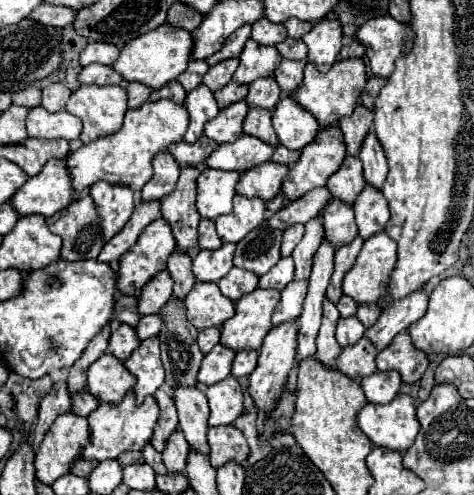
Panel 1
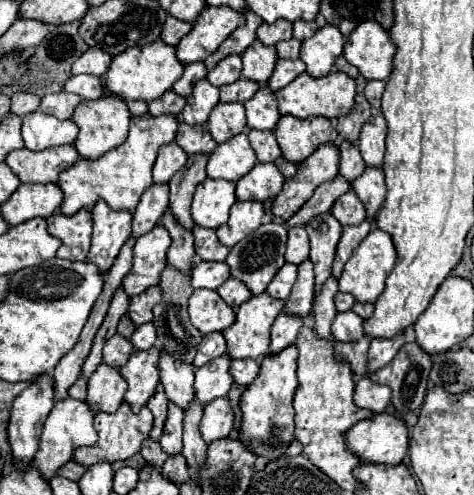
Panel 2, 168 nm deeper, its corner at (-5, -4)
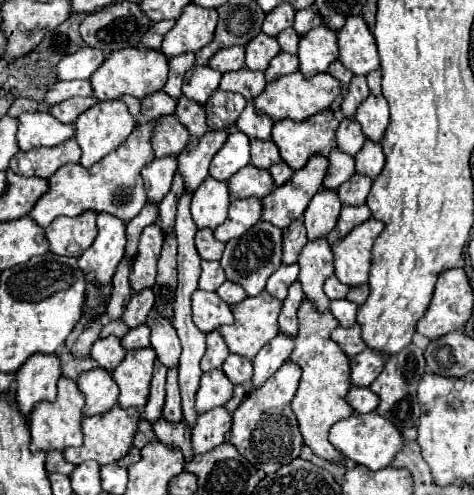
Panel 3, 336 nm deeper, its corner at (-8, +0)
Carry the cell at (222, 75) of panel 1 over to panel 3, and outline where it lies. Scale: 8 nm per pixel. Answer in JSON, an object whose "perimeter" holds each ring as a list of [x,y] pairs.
{"perimeter":[[[244,46],[220,50],[216,56],[212,56],[208,66],[222,72],[222,74],[224,72],[236,72],[236,70],[244,68]]]}

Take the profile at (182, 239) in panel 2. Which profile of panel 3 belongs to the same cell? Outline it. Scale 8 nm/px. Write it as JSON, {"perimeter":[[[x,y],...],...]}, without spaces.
{"perimeter":[[[176,172],[174,176],[174,184],[172,190],[164,196],[164,200],[160,202],[158,210],[160,210],[160,228],[164,232],[172,232],[174,234],[174,220],[176,220],[176,200],[184,194],[184,182],[180,178],[180,174]]]}

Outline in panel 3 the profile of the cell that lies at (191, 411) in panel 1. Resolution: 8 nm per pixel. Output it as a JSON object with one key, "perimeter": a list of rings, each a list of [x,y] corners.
{"perimeter":[[[150,312],[146,324],[152,330],[152,348],[158,354],[158,360],[166,368],[176,368],[180,362],[180,340],[176,336],[176,330],[172,328],[170,320],[160,318],[158,312]]]}

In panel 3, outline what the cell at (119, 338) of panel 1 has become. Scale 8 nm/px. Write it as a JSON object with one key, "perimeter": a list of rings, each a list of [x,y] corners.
{"perimeter":[[[116,336],[100,338],[92,346],[92,358],[98,360],[98,364],[102,368],[106,368],[108,372],[112,372],[114,368],[118,368],[120,362],[124,360],[124,356],[126,356],[126,350],[120,344],[120,338],[116,338]]]}

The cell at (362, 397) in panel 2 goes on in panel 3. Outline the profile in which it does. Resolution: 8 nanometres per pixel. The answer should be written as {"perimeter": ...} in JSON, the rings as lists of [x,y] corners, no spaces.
{"perimeter":[[[350,388],[348,392],[348,402],[350,406],[358,412],[358,414],[368,414],[376,410],[378,404],[378,396],[370,390],[370,388]]]}

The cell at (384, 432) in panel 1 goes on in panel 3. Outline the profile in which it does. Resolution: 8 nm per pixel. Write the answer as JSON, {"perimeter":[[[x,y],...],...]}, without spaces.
{"perimeter":[[[354,414],[350,418],[344,418],[336,422],[330,428],[330,442],[352,462],[362,464],[370,470],[380,470],[384,466],[390,466],[400,448],[404,446],[404,438],[398,432],[394,424],[388,424],[388,420],[380,418],[378,414]]]}

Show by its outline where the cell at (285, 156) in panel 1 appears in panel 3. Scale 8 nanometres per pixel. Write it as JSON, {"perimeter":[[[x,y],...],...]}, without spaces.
{"perimeter":[[[280,162],[280,164],[274,164],[270,170],[268,170],[270,174],[272,174],[272,178],[274,178],[274,184],[276,186],[280,186],[280,184],[284,184],[292,174],[294,174],[294,170],[292,168],[288,168],[288,164],[284,164],[284,162]]]}

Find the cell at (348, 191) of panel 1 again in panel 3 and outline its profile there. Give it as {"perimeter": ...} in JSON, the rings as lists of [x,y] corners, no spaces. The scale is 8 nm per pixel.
{"perimeter":[[[342,118],[340,126],[336,130],[336,144],[342,152],[348,152],[350,156],[356,156],[360,152],[360,148],[364,146],[366,138],[360,130],[360,124],[356,120],[348,120]]]}

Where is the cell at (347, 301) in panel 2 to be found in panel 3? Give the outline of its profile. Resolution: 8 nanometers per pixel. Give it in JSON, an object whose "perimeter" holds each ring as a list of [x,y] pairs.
{"perimeter":[[[334,276],[328,278],[326,284],[324,284],[324,292],[326,292],[326,296],[328,296],[330,300],[342,300],[342,298],[346,298],[348,290],[350,290],[350,288],[348,288],[346,284],[340,284],[340,280],[336,280]]]}

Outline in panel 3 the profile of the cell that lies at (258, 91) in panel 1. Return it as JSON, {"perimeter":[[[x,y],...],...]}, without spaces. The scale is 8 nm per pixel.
{"perimeter":[[[252,102],[244,108],[240,118],[236,120],[236,128],[240,132],[244,132],[248,138],[260,138],[260,140],[270,138],[272,124],[274,124],[272,118],[270,116],[260,116],[260,112],[256,112],[256,106]]]}

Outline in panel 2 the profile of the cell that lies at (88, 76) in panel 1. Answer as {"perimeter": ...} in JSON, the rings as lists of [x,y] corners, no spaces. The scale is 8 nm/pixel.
{"perimeter":[[[71,76],[65,84],[63,84],[63,92],[73,92],[79,94],[83,100],[97,100],[103,96],[103,88],[101,88],[101,80],[97,76]]]}

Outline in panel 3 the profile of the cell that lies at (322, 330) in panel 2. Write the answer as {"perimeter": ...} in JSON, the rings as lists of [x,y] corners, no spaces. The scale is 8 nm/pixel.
{"perimeter":[[[324,238],[316,242],[308,242],[300,252],[298,264],[300,264],[298,280],[302,282],[302,290],[306,298],[320,312],[328,310],[330,300],[324,294],[324,280],[328,280],[328,276],[334,276],[334,256],[328,242]]]}

